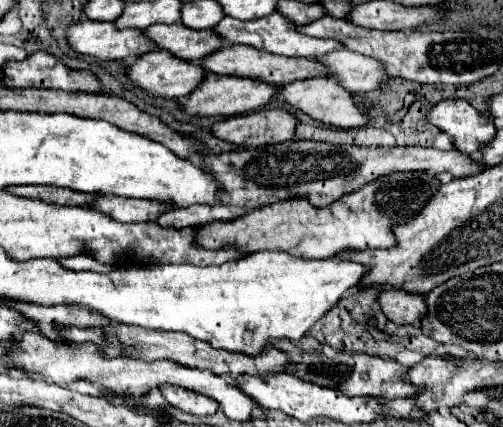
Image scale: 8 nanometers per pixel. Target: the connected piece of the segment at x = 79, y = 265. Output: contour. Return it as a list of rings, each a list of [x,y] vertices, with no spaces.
[[[84,255],[62,258],[59,262],[62,266],[64,266],[64,268],[74,271],[92,270],[100,273],[106,273],[114,269],[114,264],[100,264],[93,258],[90,258],[90,256]]]

